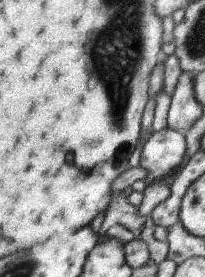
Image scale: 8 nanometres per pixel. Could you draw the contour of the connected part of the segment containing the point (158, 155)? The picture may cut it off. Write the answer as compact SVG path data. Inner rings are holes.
M166 128L154 134L144 143L139 167L147 171L147 187L161 176L166 176L167 185L181 173L181 163L186 156L185 135Z

